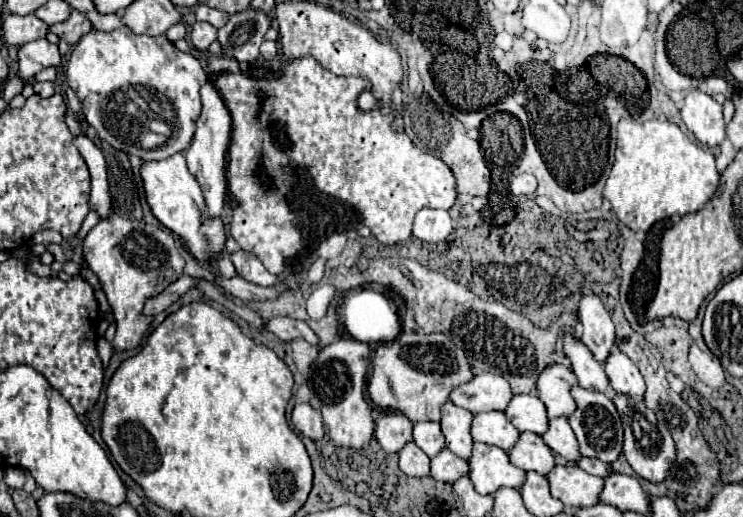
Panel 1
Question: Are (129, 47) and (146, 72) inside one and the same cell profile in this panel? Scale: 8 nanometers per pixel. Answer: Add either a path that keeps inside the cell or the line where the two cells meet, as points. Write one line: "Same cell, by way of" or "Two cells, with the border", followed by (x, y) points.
Same cell, by way of (136, 59)

